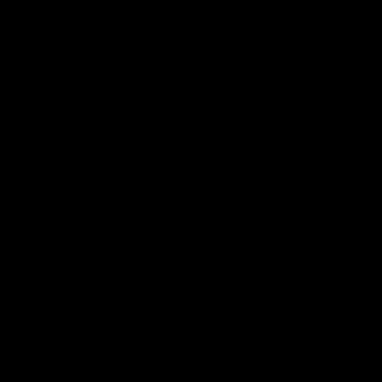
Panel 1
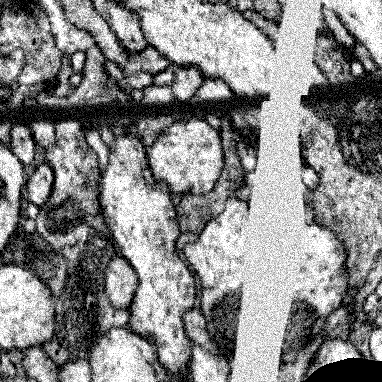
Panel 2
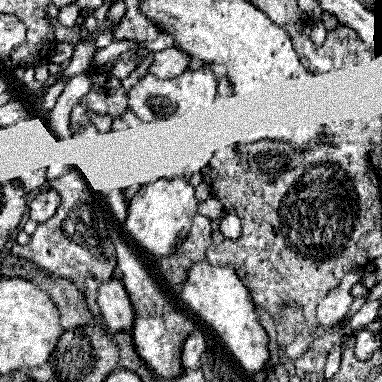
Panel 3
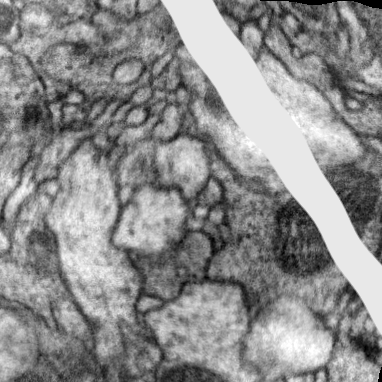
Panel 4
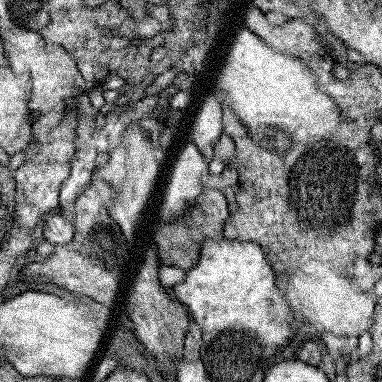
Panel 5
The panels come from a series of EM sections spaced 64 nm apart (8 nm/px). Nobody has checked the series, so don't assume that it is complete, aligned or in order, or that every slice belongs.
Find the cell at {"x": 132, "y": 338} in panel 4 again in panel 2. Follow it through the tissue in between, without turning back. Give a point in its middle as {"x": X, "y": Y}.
{"x": 196, "y": 326}

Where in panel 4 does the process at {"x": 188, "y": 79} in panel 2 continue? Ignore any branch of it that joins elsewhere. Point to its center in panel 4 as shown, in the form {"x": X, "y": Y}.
{"x": 169, "y": 123}

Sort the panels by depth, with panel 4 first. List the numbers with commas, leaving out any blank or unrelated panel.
4, 5, 3, 2

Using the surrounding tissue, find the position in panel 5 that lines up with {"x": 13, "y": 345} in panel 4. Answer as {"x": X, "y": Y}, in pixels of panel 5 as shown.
{"x": 80, "y": 337}

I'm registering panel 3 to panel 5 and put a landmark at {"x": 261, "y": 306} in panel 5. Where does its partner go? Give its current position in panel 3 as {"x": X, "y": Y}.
{"x": 238, "y": 333}

